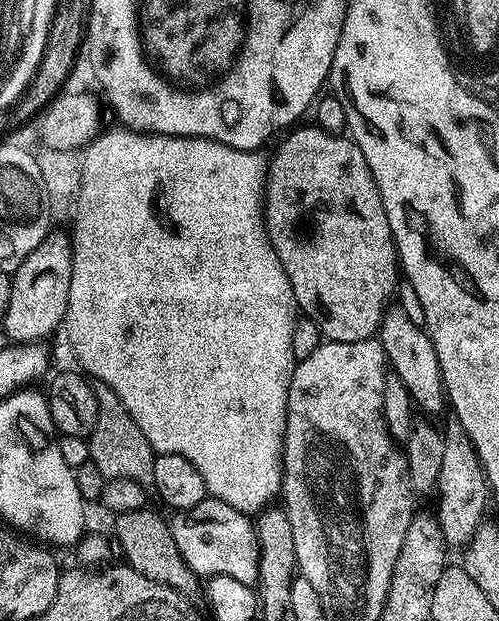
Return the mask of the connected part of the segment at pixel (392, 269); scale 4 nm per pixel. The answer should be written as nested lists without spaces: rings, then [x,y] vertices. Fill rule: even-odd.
[[[309,123],[303,129],[298,128],[291,128],[281,138],[283,141],[278,145],[278,154],[272,157],[268,163],[266,196],[264,198],[266,230],[270,236],[272,247],[284,267],[284,275],[288,275],[288,283],[292,283],[292,291],[299,310],[305,316],[314,318],[316,327],[320,327],[323,338],[328,341],[339,341],[340,343],[369,341],[377,334],[378,328],[382,326],[382,314],[388,308],[386,299],[393,293],[394,284],[397,283],[398,277],[400,281],[398,248],[394,246],[394,236],[388,227],[388,215],[384,211],[384,199],[380,199],[380,187],[376,187],[376,179],[360,151],[360,147],[353,139],[346,135],[326,133],[325,130],[314,123]]]

